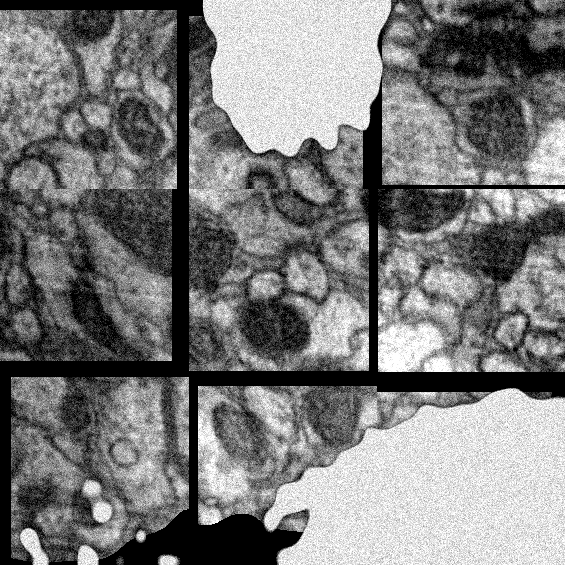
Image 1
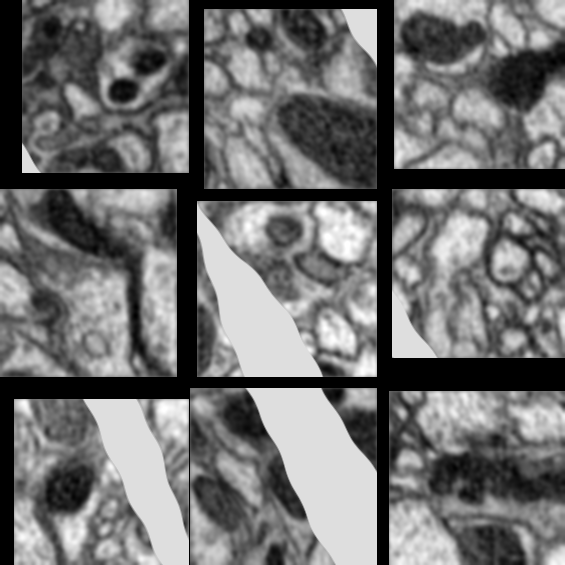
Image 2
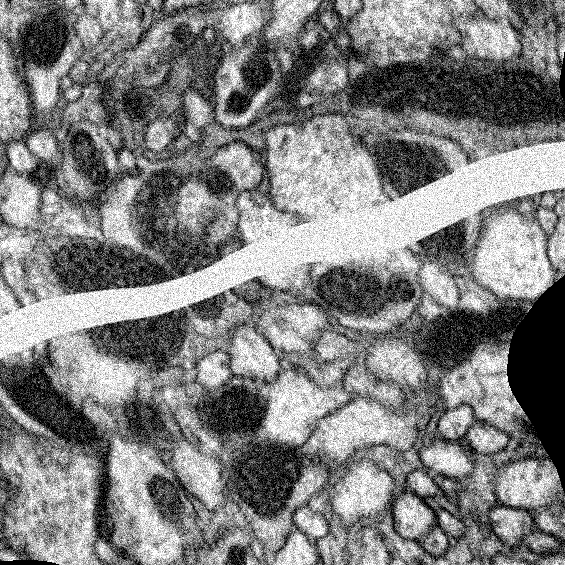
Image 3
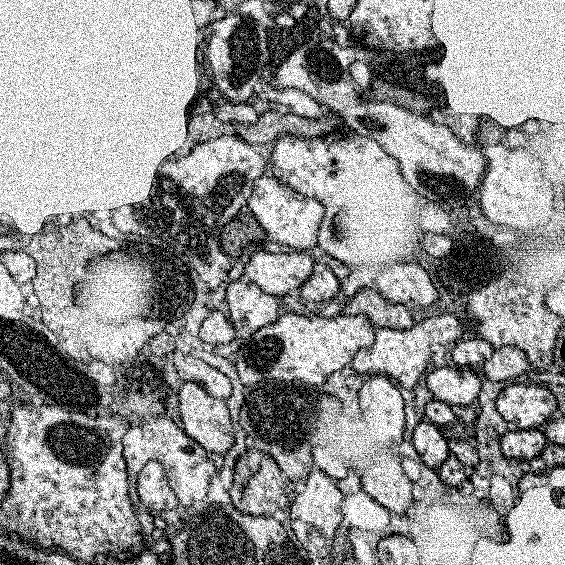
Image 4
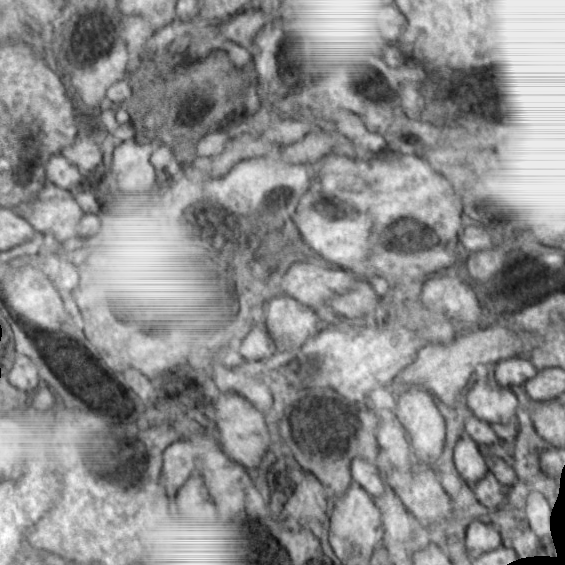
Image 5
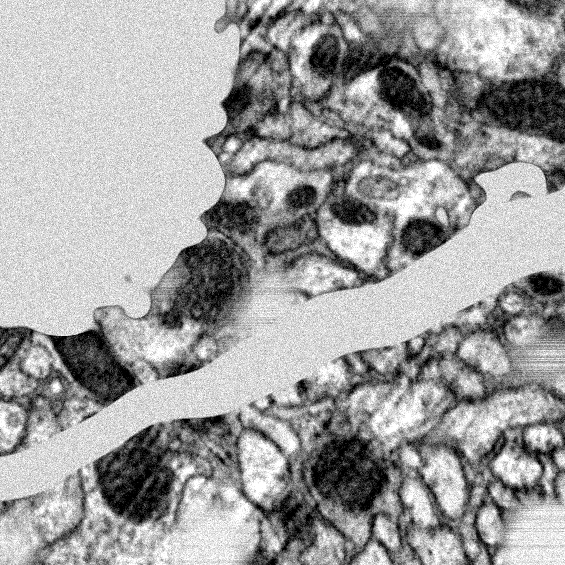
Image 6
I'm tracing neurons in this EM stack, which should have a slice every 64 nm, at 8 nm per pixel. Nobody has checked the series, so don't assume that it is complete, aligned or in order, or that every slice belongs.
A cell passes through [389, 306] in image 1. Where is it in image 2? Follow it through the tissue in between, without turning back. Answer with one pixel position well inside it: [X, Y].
[421, 124]

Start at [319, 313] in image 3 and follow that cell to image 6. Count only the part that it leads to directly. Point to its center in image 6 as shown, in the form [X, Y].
[314, 276]

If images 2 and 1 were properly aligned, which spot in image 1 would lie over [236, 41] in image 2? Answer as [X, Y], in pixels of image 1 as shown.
[68, 140]

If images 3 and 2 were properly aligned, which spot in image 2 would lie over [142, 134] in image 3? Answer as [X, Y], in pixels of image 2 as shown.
[29, 125]

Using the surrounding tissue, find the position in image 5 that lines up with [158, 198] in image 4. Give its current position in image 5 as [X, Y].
[202, 213]

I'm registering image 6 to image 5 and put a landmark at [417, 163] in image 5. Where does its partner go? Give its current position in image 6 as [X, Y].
[438, 168]

